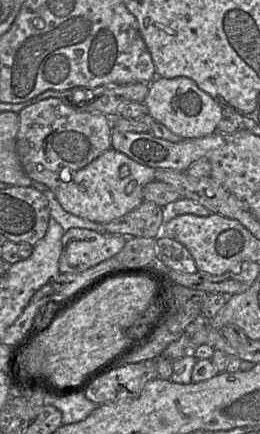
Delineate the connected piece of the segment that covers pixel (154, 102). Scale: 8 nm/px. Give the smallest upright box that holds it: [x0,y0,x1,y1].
[144,72,224,139]

